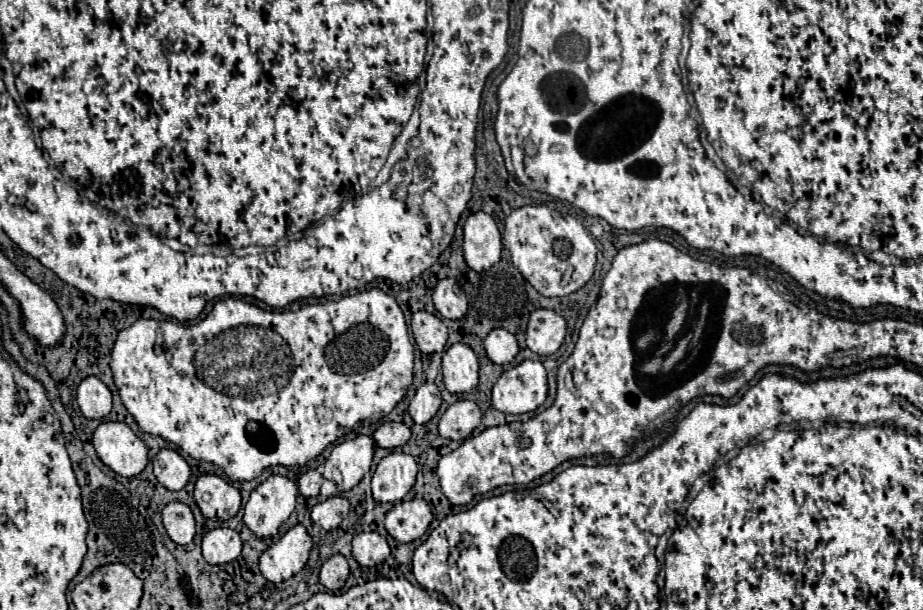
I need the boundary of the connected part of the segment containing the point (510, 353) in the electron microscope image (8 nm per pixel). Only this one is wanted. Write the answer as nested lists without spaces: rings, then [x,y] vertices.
[[[498,328],[498,330],[492,330],[486,340],[484,340],[484,348],[486,348],[486,354],[488,358],[494,362],[494,364],[510,364],[514,360],[514,356],[518,354],[520,348],[516,348],[516,338],[514,334]]]

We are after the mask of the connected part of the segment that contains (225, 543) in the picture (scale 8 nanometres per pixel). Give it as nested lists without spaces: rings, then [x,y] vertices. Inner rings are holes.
[[[230,528],[210,530],[202,538],[202,556],[208,564],[226,564],[240,556],[240,536]]]

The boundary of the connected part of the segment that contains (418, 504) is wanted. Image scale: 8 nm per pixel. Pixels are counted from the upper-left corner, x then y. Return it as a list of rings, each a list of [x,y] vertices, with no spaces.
[[[408,500],[408,502],[398,502],[394,504],[394,508],[386,514],[384,520],[384,528],[388,530],[388,534],[402,542],[414,542],[420,536],[424,536],[424,532],[428,530],[430,522],[432,522],[432,512],[426,500]]]

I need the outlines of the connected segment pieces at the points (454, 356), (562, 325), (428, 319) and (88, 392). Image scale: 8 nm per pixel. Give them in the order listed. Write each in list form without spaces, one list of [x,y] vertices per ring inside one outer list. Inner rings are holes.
[[[452,344],[442,356],[444,386],[450,394],[464,394],[478,384],[478,358],[466,344]]]
[[[540,308],[532,312],[526,330],[526,344],[532,352],[540,356],[554,354],[566,336],[566,320],[554,310]]]
[[[416,312],[412,316],[412,334],[422,350],[422,354],[432,354],[432,352],[442,352],[448,342],[448,330],[440,318],[428,312]]]
[[[88,376],[78,384],[76,402],[84,418],[106,418],[112,410],[112,394],[102,380]]]

